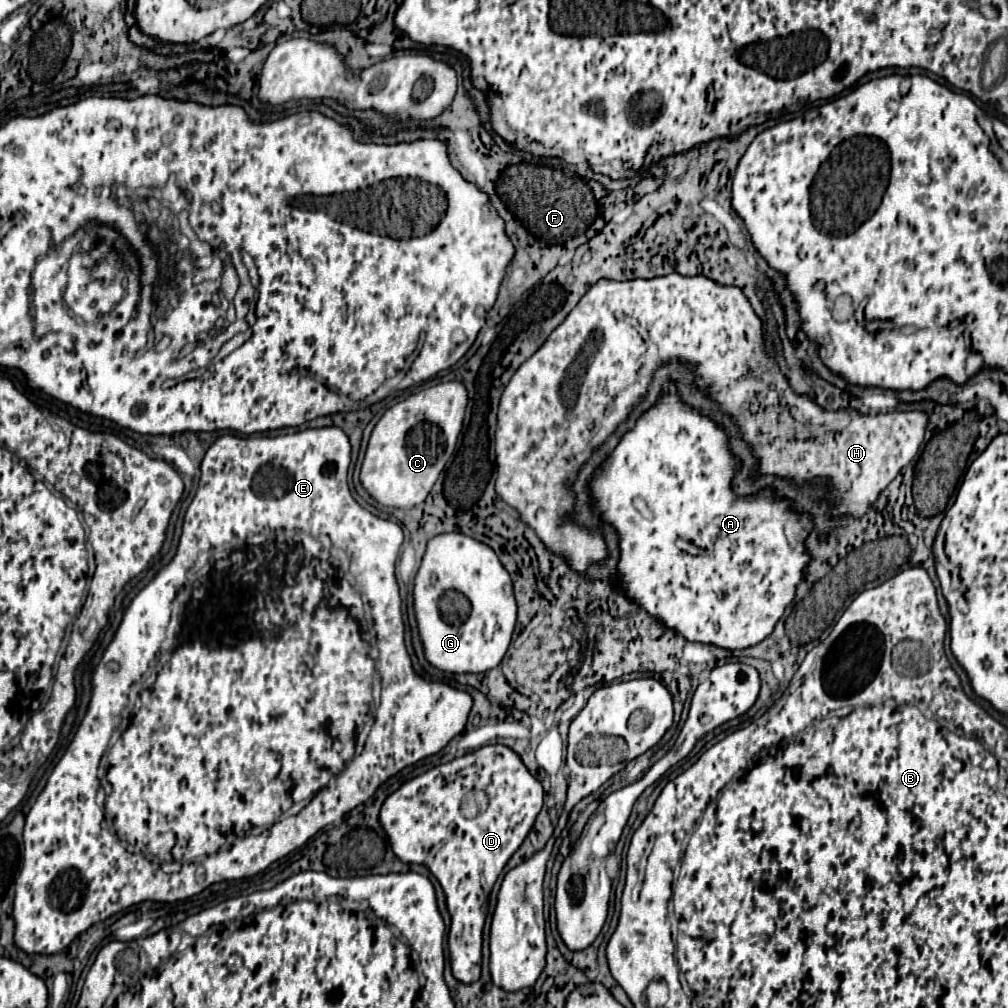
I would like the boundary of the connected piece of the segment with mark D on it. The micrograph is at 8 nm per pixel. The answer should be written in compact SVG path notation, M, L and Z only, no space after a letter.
M496 743L484 745L446 765L418 775L416 779L404 783L398 791L394 791L380 809L380 823L390 837L396 857L404 863L424 863L444 889L446 907L452 919L448 933L450 963L454 977L462 983L474 983L480 979L482 927L486 919L488 895L512 853L530 833L536 815L542 809L542 803L544 789L540 781L532 777L516 751Z

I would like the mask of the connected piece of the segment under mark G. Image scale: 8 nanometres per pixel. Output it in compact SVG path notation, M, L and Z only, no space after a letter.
M442 533L428 541L414 585L414 611L426 659L448 673L482 673L500 665L516 625L512 579L492 547L464 533Z

